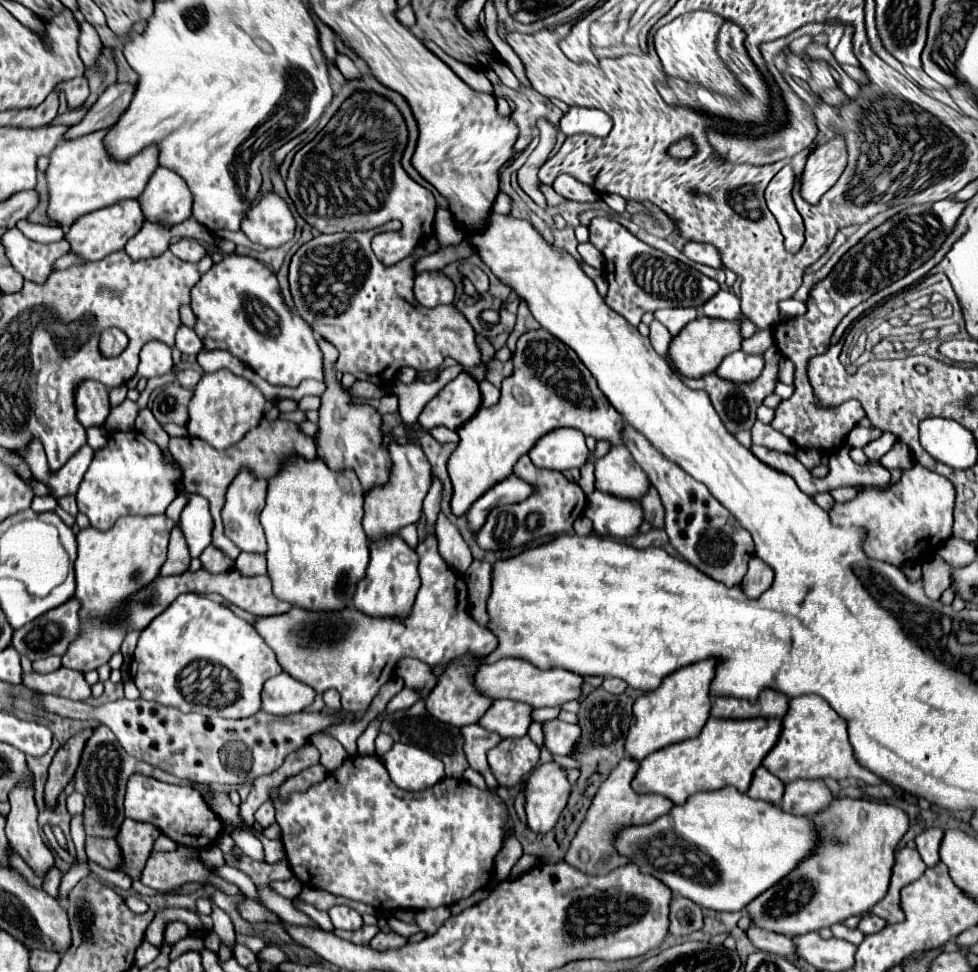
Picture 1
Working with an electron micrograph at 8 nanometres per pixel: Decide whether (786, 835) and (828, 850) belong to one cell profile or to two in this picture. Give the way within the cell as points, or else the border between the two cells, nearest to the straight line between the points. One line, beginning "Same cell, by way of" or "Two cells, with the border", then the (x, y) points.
Two cells, with the border (785, 877), (791, 871), (794, 871), (794, 868), (797, 868), (802, 860), (813, 856), (821, 844), (822, 828), (814, 822), (811, 815)

